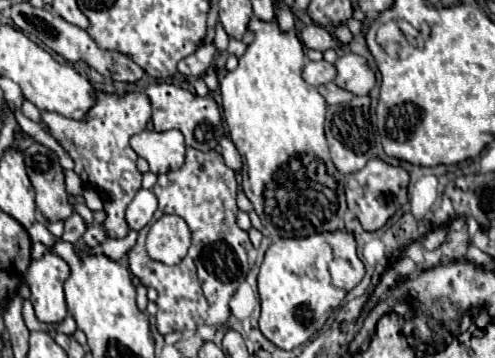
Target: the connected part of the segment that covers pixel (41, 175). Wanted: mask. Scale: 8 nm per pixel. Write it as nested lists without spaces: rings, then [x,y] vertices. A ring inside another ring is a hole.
[[[31,144],[23,156],[29,180],[37,194],[35,202],[45,222],[67,220],[75,210],[67,200],[59,156],[41,144]]]

